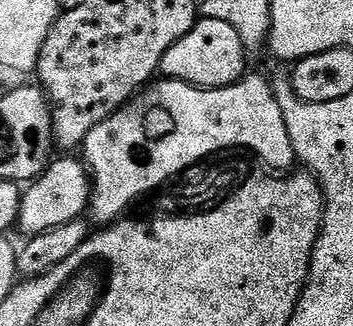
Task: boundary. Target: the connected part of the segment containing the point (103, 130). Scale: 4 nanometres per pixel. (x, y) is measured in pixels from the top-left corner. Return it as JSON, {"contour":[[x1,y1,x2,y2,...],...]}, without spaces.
{"contour":[[246,74,238,84,226,88,194,88,181,80,158,79,138,92,124,108,92,128,84,138,84,148,83,163,91,173,87,212,90,217,93,215,92,223,97,223,97,226,108,226,122,219,140,196,148,197,164,189,172,176,180,177,188,173,194,166,224,153,221,152,224,148,250,148,269,170,289,170,281,168,289,168,297,160,287,126,281,117,275,88,263,77,253,74]]}

